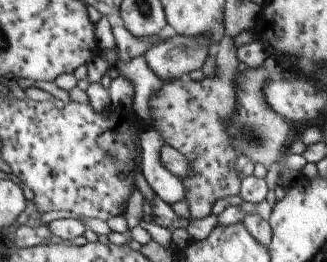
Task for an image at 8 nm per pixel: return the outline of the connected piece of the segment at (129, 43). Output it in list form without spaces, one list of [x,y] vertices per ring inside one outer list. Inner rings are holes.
[[[123,24],[110,26],[110,29],[121,62],[127,62],[127,60],[142,56],[156,42],[170,35],[170,31],[165,30],[161,34],[157,34],[157,36],[145,36],[145,38],[137,36],[135,38]]]

